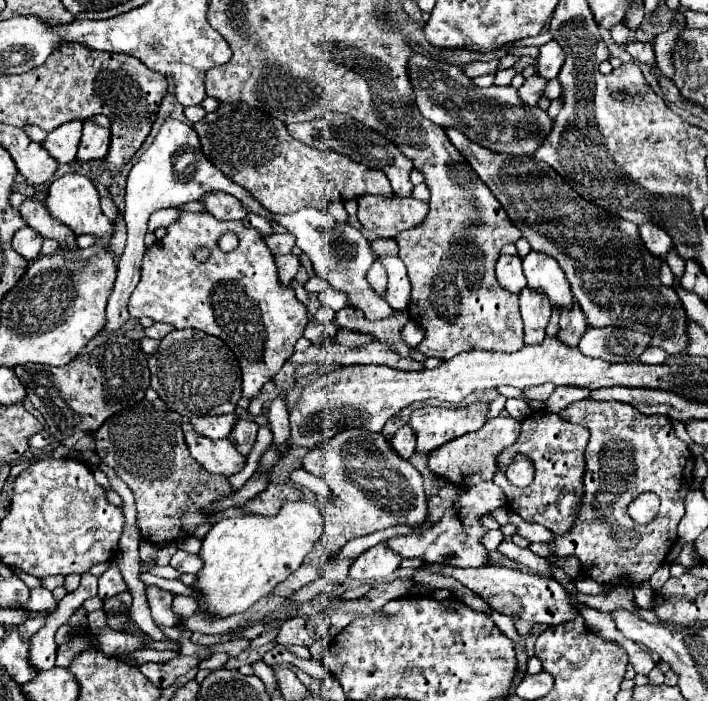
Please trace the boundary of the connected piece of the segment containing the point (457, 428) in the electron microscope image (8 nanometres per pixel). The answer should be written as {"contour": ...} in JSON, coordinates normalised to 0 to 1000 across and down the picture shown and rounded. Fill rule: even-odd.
{"contour":[[[668,573],[654,582],[597,579],[586,585],[578,605],[589,619],[589,642],[603,648],[634,628],[677,613],[688,602],[688,591],[688,573]]]}

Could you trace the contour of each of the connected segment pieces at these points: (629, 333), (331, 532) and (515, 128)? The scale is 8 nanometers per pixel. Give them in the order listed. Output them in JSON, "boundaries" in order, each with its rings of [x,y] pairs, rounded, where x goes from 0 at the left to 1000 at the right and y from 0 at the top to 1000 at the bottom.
{"boundaries":[[[[852,465],[829,468],[818,488],[826,508],[849,511],[857,516],[894,516],[919,494],[919,479],[891,468]]],[[[496,611],[473,619],[470,625],[442,636],[425,656],[428,668],[462,688],[468,696],[468,713],[456,725],[456,739],[459,739],[459,759],[453,765],[453,776],[459,779],[459,790],[470,793],[482,785],[482,779],[490,770],[518,765],[530,756],[541,756],[549,750],[561,748],[575,748],[575,750],[589,750],[597,745],[603,733],[603,710],[597,699],[597,685],[595,676],[575,659],[569,656],[549,633],[549,628],[538,616],[518,616],[513,611]]],[[[586,74],[578,83],[575,103],[586,131],[586,148],[603,171],[626,183],[645,183],[665,203],[674,203],[696,217],[727,223],[756,220],[756,214],[781,185],[781,168],[773,163],[773,157],[742,148],[725,123],[677,126],[654,106],[648,94],[620,86],[614,88],[597,74]]]]}

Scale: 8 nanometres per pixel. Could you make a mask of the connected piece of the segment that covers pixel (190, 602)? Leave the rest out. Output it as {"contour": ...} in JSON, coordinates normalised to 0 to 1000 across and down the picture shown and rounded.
{"contour":[[[253,850],[247,856],[247,870],[250,870],[250,876],[256,876],[256,884],[258,882],[267,882],[278,870],[278,859],[273,853],[256,853]]]}

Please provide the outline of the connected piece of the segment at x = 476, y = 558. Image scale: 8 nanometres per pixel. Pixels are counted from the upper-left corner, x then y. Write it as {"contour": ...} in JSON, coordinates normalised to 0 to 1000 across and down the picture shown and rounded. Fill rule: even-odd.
{"contour":[[[696,685],[691,688],[677,688],[660,699],[654,699],[651,713],[629,730],[626,742],[617,745],[612,753],[600,756],[597,762],[583,762],[583,765],[558,765],[547,770],[547,779],[552,779],[558,787],[564,787],[572,796],[589,793],[600,802],[614,802],[614,805],[629,805],[629,807],[685,807],[688,802],[688,785],[677,773],[682,765],[685,753],[677,745],[677,736],[691,733],[696,725],[705,725],[713,719],[713,705],[710,696],[702,693]]]}

